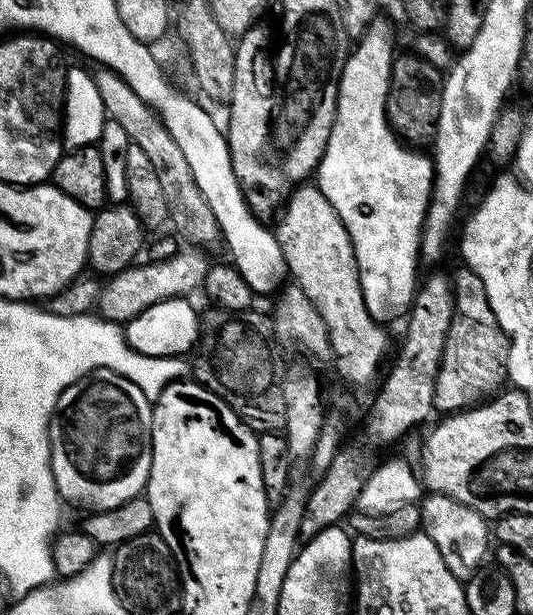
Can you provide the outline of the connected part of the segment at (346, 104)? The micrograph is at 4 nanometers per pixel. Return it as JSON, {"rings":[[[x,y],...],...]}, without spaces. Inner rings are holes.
{"rings":[[[378,17],[370,23],[365,34],[360,36],[361,43],[352,48],[346,59],[343,69],[341,70],[341,80],[339,81],[339,89],[337,90],[337,116],[333,122],[331,129],[331,137],[327,141],[327,149],[323,153],[321,163],[317,166],[315,172],[316,186],[327,197],[327,201],[331,201],[331,205],[335,209],[335,213],[339,213],[339,217],[343,221],[343,225],[347,229],[347,233],[353,242],[355,249],[355,257],[357,258],[357,268],[361,274],[361,288],[363,289],[363,301],[367,301],[367,313],[371,313],[371,317],[376,319],[378,323],[388,324],[388,319],[397,319],[406,314],[413,305],[413,297],[419,286],[419,275],[417,279],[417,263],[419,264],[419,256],[421,254],[421,226],[425,224],[425,210],[429,207],[429,197],[433,194],[433,181],[435,178],[435,163],[432,158],[429,159],[417,149],[410,149],[402,140],[398,139],[393,133],[392,127],[389,125],[389,119],[385,116],[385,102],[387,101],[387,93],[389,92],[389,78],[391,77],[391,69],[395,58],[395,50],[393,51],[393,43],[389,38],[393,35],[393,31],[389,28],[389,23],[384,17]]]}

